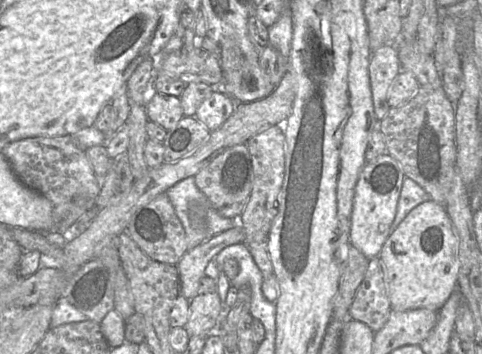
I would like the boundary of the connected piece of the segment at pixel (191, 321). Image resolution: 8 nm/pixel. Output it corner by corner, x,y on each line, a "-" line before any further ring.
217,291
196,295
189,303
189,317
184,328
188,335
209,335
220,325
220,317
224,313
224,305

